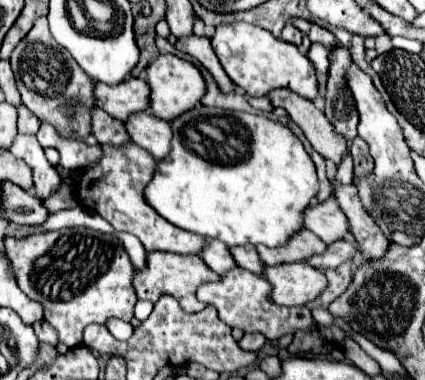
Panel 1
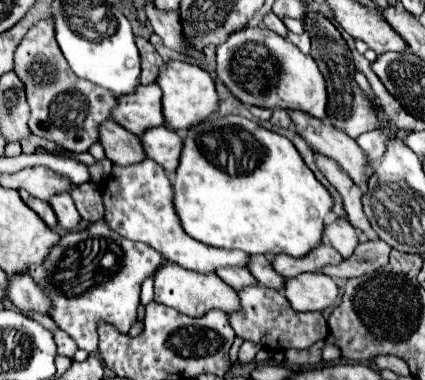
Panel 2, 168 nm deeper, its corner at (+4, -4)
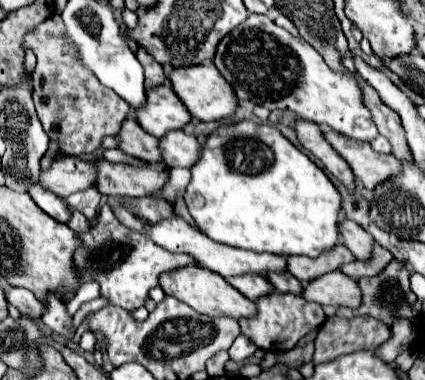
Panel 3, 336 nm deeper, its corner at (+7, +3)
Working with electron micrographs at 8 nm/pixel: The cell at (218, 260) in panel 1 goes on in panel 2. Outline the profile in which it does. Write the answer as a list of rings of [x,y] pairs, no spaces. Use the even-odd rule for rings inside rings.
[[[221,268],[221,270],[217,270],[217,274],[219,274],[219,278],[223,280],[223,282],[227,282],[233,290],[237,290],[239,292],[239,288],[243,288],[243,286],[251,286],[251,284],[257,284],[257,280],[255,280],[255,276],[251,276],[251,272],[247,272],[247,268]]]

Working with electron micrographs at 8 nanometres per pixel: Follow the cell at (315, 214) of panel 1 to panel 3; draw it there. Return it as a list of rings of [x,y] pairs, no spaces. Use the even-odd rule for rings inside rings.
[[[350,219],[340,221],[338,229],[340,229],[342,243],[354,253],[356,259],[368,259],[370,257],[370,251],[372,251],[372,245],[374,245],[374,237],[368,231],[364,231],[358,223],[354,223]]]

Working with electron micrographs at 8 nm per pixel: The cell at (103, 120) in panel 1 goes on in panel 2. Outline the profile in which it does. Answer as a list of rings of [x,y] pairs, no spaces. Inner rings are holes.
[[[105,120],[101,124],[101,144],[107,158],[119,166],[137,164],[139,160],[147,158],[141,138],[127,132],[121,124],[115,124],[113,120]]]

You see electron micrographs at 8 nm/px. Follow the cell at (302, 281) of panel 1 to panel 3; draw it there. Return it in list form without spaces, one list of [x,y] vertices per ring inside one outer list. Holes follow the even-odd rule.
[[[340,271],[326,273],[324,277],[316,277],[302,287],[302,297],[306,301],[316,301],[320,305],[334,307],[352,307],[360,305],[360,289],[356,281]]]

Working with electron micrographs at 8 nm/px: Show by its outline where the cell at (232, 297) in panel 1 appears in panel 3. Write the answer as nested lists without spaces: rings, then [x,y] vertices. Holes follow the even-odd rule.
[[[272,291],[264,297],[260,297],[256,301],[256,307],[258,307],[256,317],[238,319],[238,323],[240,323],[242,333],[264,351],[270,347],[282,349],[282,351],[292,349],[302,337],[306,337],[310,331],[318,329],[326,321],[326,315],[318,303],[308,303],[300,295],[294,295],[294,293]]]

